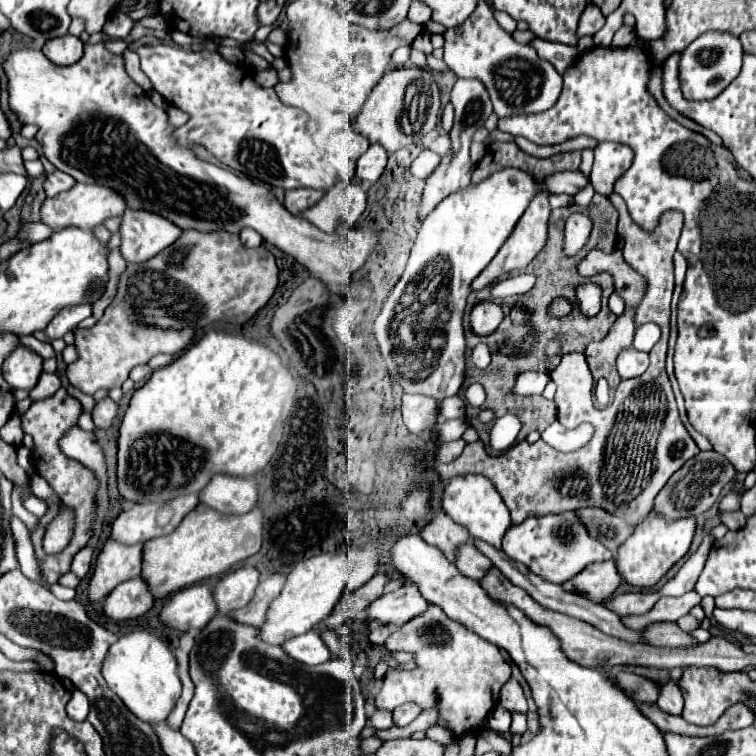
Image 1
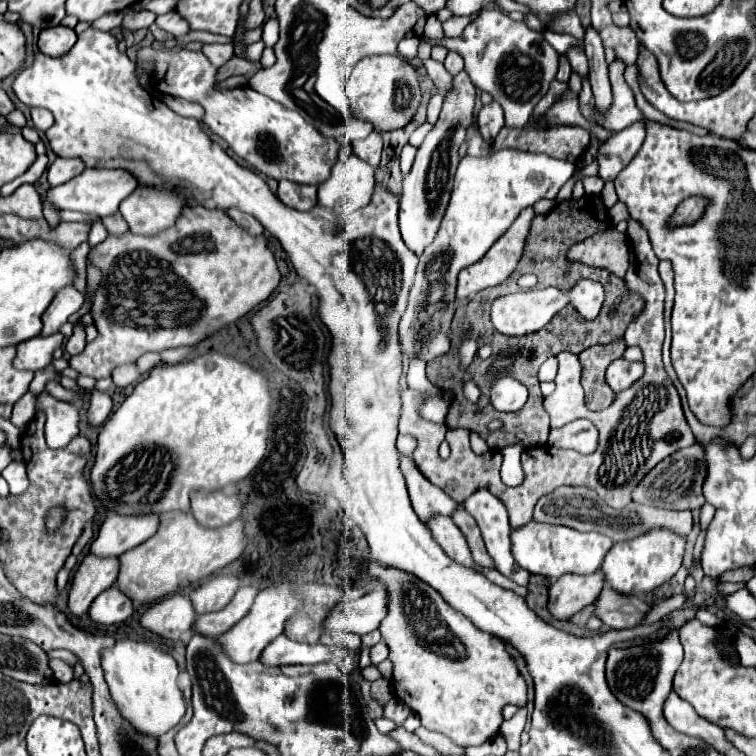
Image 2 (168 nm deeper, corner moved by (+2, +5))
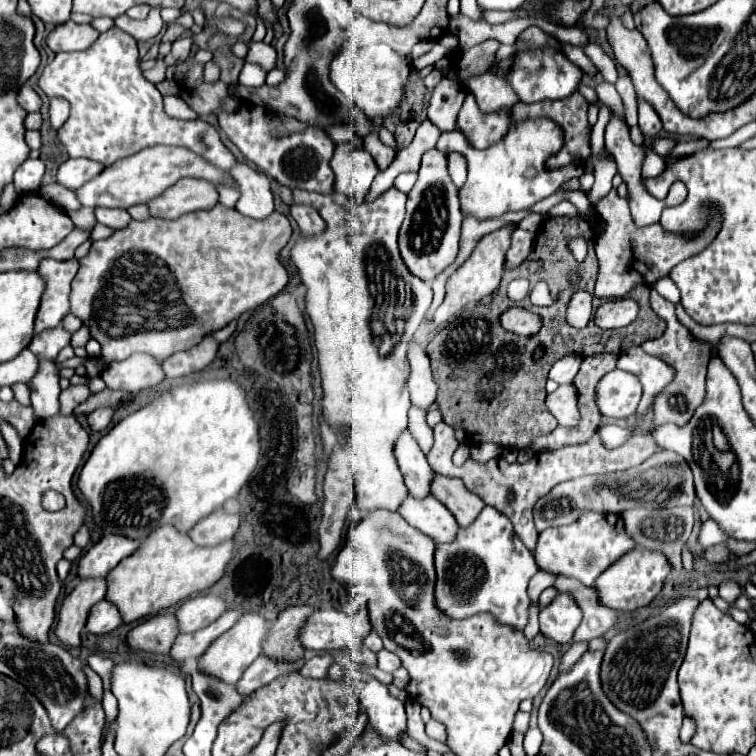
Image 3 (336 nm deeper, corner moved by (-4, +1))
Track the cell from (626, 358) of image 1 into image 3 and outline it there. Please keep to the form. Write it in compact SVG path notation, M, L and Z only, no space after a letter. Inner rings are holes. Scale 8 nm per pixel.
M624 370L608 372L598 384L598 408L604 416L628 418L642 398L640 380Z

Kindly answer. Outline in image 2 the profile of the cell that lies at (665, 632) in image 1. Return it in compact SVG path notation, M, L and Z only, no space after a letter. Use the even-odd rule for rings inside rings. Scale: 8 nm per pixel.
M602 588L600 596L594 602L594 616L602 620L602 624L622 630L622 628L634 628L640 624L644 614L650 610L646 602L642 602L636 596L622 596L614 592L612 588Z

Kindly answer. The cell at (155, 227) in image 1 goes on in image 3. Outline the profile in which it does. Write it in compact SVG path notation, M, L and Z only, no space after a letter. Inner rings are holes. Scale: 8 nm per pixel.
M182 178L174 186L170 186L164 194L152 198L148 202L150 216L162 220L176 220L182 214L206 210L216 206L218 192L212 182L198 178Z

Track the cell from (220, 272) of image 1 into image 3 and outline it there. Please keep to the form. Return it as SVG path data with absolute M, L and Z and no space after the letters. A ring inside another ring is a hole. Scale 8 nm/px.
M216 204L210 210L198 210L198 212L190 212L186 216L180 216L178 220L158 220L158 218L148 218L142 222L132 220L128 226L116 230L110 238L106 240L98 240L92 242L88 256L84 256L80 260L80 270L72 282L72 294L70 294L70 306L72 306L72 314L76 314L92 332L92 338L96 338L102 346L102 354L98 358L86 358L84 366L88 376L102 376L102 372L112 364L112 362L120 362L126 360L128 356L132 356L134 352L144 352L154 356L156 360L164 360L166 356L172 356L174 352L182 352L188 350L196 344L200 344L200 340L210 334L216 332L220 328L224 328L228 322L240 318L244 312L248 310L256 310L258 306L262 306L264 302L268 302L270 298L274 298L276 294L282 292L282 288L288 282L288 272L286 268L278 262L278 254L280 250L286 246L290 238L290 222L274 212L270 214L266 220L246 220L246 216L238 216L236 210L228 210L222 204Z

